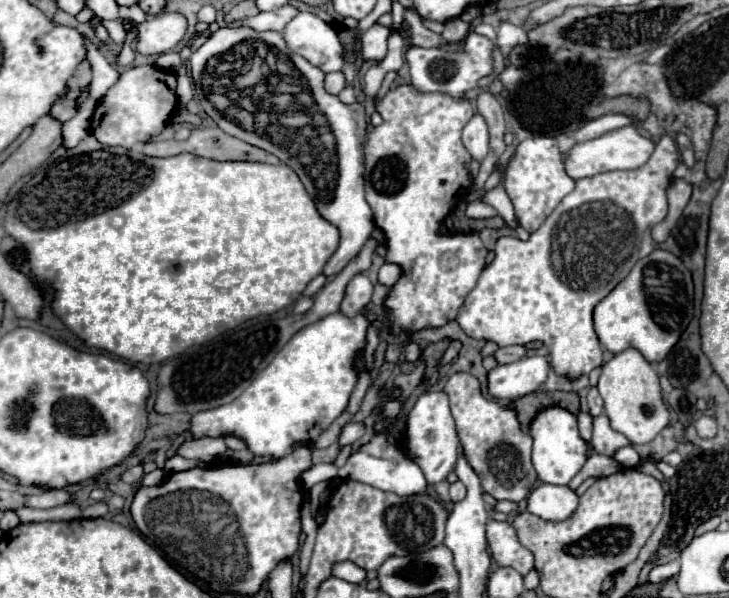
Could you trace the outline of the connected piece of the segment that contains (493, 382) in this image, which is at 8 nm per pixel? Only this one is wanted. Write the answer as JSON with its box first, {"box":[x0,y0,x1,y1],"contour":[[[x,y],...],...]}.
{"box":[488,356,550,398],"contour":[[[526,356],[490,370],[488,390],[494,398],[522,398],[546,382],[548,370],[550,364],[544,356]]]}

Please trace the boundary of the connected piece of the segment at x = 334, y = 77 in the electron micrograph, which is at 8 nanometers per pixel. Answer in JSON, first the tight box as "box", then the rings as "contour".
{"box":[324,72,346,94],"contour":[[[332,72],[332,74],[326,74],[324,78],[324,88],[328,94],[338,94],[342,88],[346,86],[346,80],[344,80],[344,74],[342,72]]]}

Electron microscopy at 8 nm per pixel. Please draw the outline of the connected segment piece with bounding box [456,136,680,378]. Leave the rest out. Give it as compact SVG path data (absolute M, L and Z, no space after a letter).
M662 136L644 166L576 180L574 190L562 198L554 212L536 232L530 234L528 240L520 240L516 234L500 236L496 240L494 260L482 270L476 288L468 294L458 312L456 322L460 328L470 338L492 340L498 346L540 340L550 350L550 364L558 376L578 378L590 374L590 370L602 364L602 346L592 326L592 310L640 260L646 230L666 216L666 188L672 182L672 172L678 166L678 158L674 138Z

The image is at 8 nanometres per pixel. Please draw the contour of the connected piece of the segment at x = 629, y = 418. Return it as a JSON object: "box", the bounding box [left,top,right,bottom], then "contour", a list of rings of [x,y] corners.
{"box":[598,348,670,444],"contour":[[[636,348],[616,354],[602,366],[598,390],[604,398],[604,412],[610,418],[610,426],[624,434],[632,444],[646,444],[654,440],[670,424],[670,410],[662,400],[658,374]]]}

